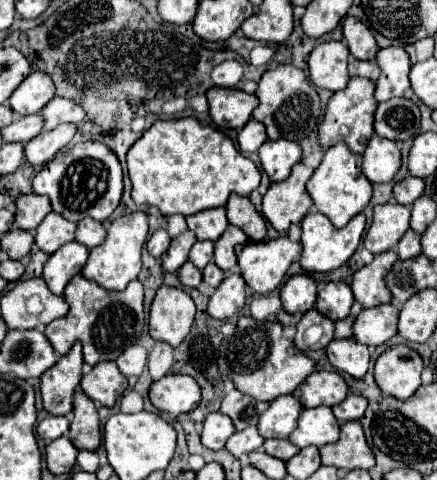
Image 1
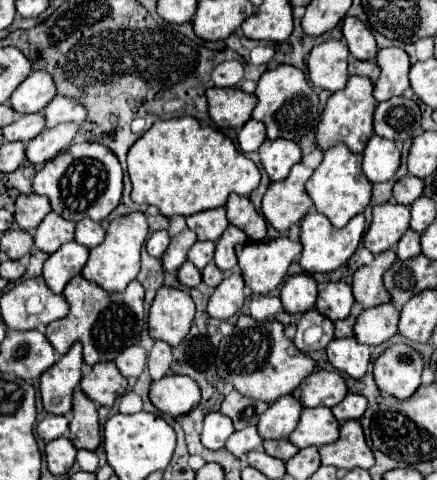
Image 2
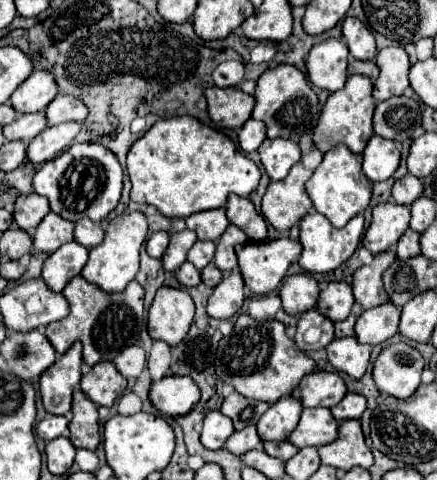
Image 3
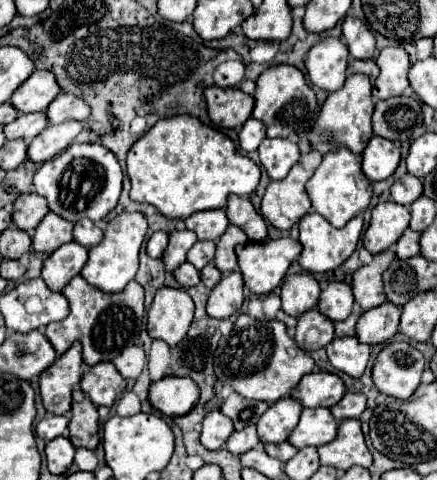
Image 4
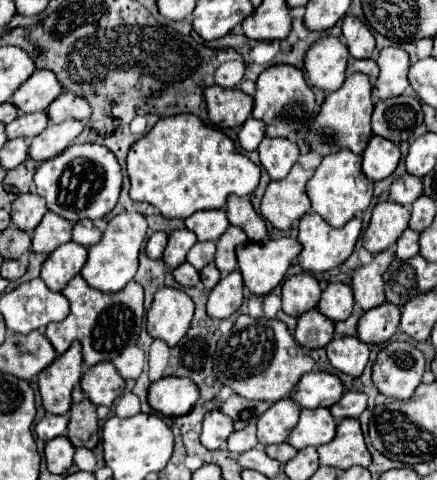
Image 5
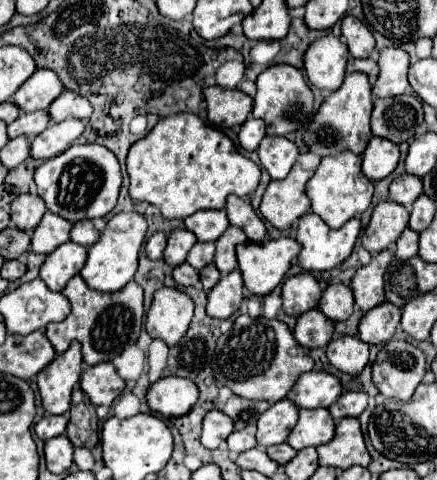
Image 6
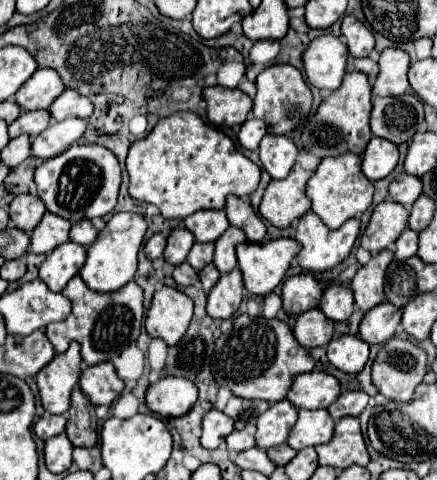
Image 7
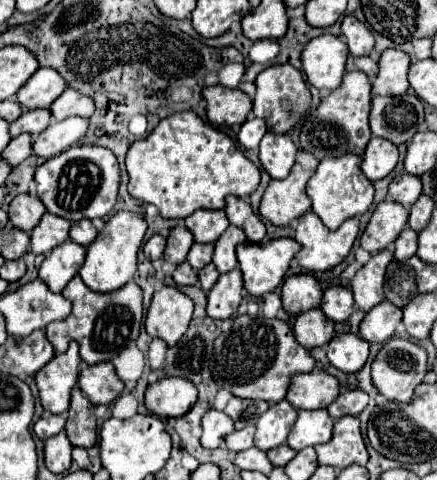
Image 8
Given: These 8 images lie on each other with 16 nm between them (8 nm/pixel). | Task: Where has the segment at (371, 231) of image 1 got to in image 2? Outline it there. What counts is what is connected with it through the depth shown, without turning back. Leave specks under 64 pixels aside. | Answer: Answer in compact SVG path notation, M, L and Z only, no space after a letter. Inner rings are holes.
M378 204L374 206L374 220L364 236L364 246L372 254L380 254L398 244L402 234L408 230L410 208L400 204Z

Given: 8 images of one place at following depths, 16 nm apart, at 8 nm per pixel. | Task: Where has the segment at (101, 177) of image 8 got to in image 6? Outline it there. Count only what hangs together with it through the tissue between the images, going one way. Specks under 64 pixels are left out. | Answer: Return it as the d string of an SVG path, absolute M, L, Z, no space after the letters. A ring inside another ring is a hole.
M74 144L68 150L64 150L62 154L42 162L36 168L34 182L38 186L38 196L46 200L46 208L50 212L54 212L70 222L78 222L84 218L88 218L88 220L102 218L116 206L116 200L120 194L120 184L122 184L122 172L120 172L120 164L118 164L116 156L108 148L104 148L100 144Z

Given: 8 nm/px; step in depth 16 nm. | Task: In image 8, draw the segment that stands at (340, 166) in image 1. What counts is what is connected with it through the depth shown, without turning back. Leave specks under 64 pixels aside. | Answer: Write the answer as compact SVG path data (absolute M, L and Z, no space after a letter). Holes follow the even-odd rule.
M348 152L348 154L342 154L338 158L324 158L314 176L308 180L308 186L306 186L306 194L310 196L312 200L312 210L320 216L320 220L330 228L330 230L336 230L342 226L344 220L348 218L356 218L356 216L362 216L370 204L372 204L372 198L374 198L374 186L372 182L362 174L360 170L360 162L362 158Z

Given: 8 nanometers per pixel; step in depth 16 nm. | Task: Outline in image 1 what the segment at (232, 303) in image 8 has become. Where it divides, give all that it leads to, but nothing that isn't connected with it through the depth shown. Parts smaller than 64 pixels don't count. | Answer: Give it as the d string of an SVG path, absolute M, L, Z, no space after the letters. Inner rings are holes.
M230 274L212 294L208 304L208 314L218 320L228 320L244 308L244 302L246 302L244 278L240 274Z

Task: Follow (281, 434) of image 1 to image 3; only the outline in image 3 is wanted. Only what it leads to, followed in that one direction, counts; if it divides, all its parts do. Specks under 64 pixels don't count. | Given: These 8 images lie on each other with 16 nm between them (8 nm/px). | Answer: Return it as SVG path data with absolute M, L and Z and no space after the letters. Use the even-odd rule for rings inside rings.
M294 396L276 400L258 420L258 436L266 440L286 440L296 428L302 414L302 404Z

